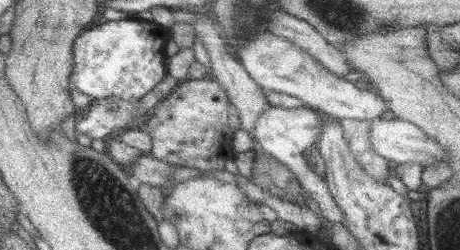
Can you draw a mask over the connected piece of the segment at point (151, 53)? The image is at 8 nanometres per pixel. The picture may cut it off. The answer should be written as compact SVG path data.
M128 17L83 29L73 45L71 83L92 101L117 98L137 104L168 77L165 43L171 30L154 21Z

